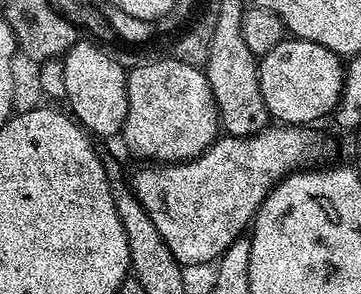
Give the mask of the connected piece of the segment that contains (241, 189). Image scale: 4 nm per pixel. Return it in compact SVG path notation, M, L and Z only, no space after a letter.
M269 125L265 127L263 131L259 131L257 135L239 136L225 134L223 137L217 138L215 143L211 143L197 159L191 159L185 163L141 166L144 168L142 168L133 179L130 179L130 186L138 197L142 209L146 209L146 213L150 213L150 221L154 221L154 229L158 229L158 233L162 233L162 241L166 241L170 253L174 253L174 257L180 264L185 268L200 267L203 263L212 265L215 264L222 253L226 253L226 249L230 249L230 245L235 239L241 238L242 233L249 230L250 224L256 218L256 211L262 205L262 201L281 179L287 179L289 175L295 175L296 172L301 169L312 169L325 162L324 155L330 154L332 147L318 132L312 130L316 129L308 125Z

